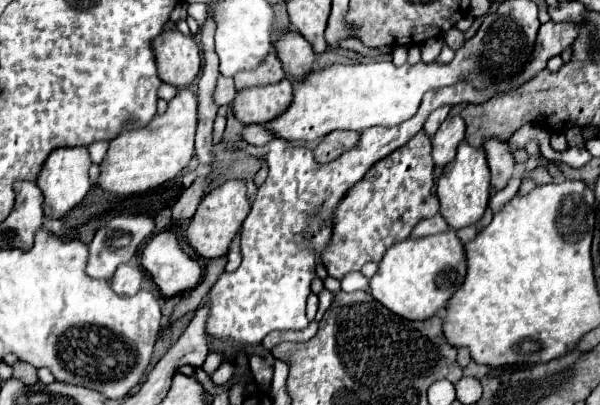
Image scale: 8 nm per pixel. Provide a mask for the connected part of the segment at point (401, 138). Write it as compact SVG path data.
M553 22L541 24L537 42L525 70L515 74L513 80L493 82L489 90L473 90L469 82L457 82L445 90L433 90L425 94L417 114L393 128L371 128L361 132L357 144L351 150L345 150L339 158L329 164L317 164L309 148L291 146L291 142L273 138L267 146L251 146L247 142L235 142L231 150L243 150L253 158L267 160L269 176L265 184L257 190L251 212L243 222L241 232L241 252L243 262L235 272L225 272L217 284L211 288L207 300L211 302L211 316L207 320L207 332L213 338L241 342L241 344L259 344L273 330L301 330L309 324L305 316L305 300L311 294L311 280L315 278L315 264L321 258L327 242L331 240L331 216L337 202L345 192L359 182L373 162L385 158L393 150L407 144L425 124L429 112L441 104L481 104L497 94L507 94L529 78L535 78L541 70L547 68L547 60L559 56L563 50L571 48L579 36L579 28L571 22Z

